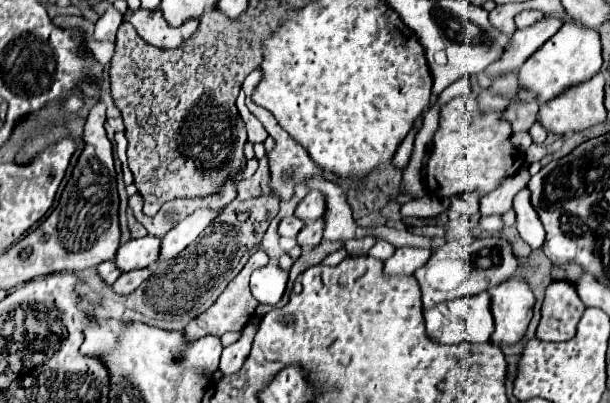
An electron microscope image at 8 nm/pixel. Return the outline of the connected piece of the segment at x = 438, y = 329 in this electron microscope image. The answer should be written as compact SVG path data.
M487 293L437 303L435 307L425 309L423 315L425 315L425 325L427 325L427 335L433 341L445 343L445 345L453 345L453 343L461 343L461 341L487 343L491 333L495 331L493 317L491 317L491 311L489 311L489 295Z

